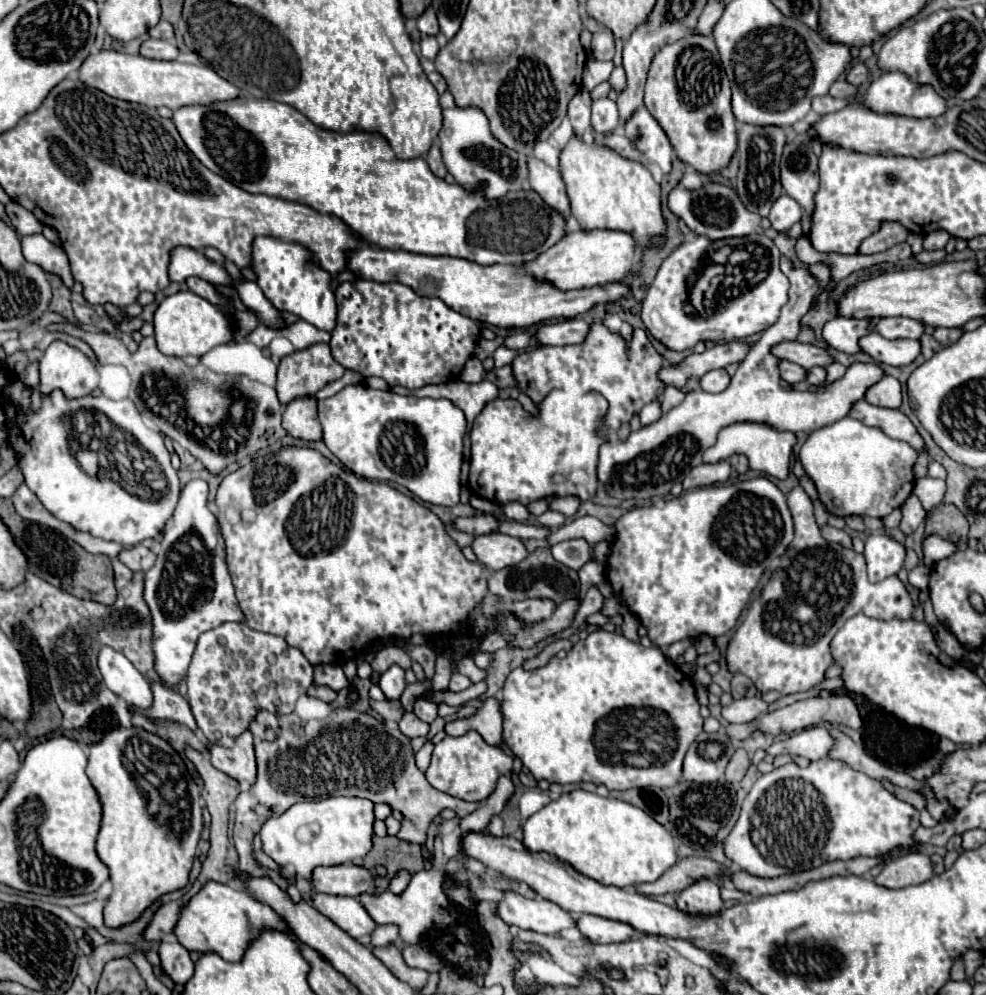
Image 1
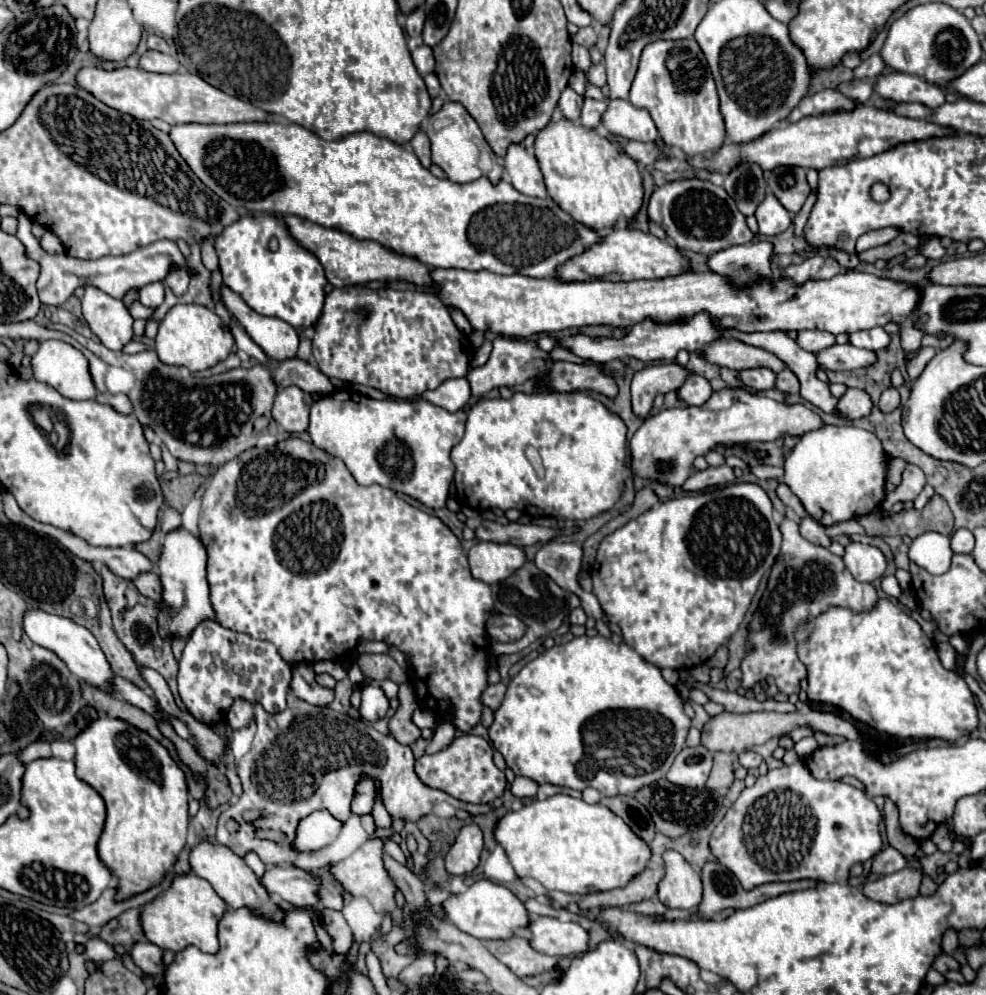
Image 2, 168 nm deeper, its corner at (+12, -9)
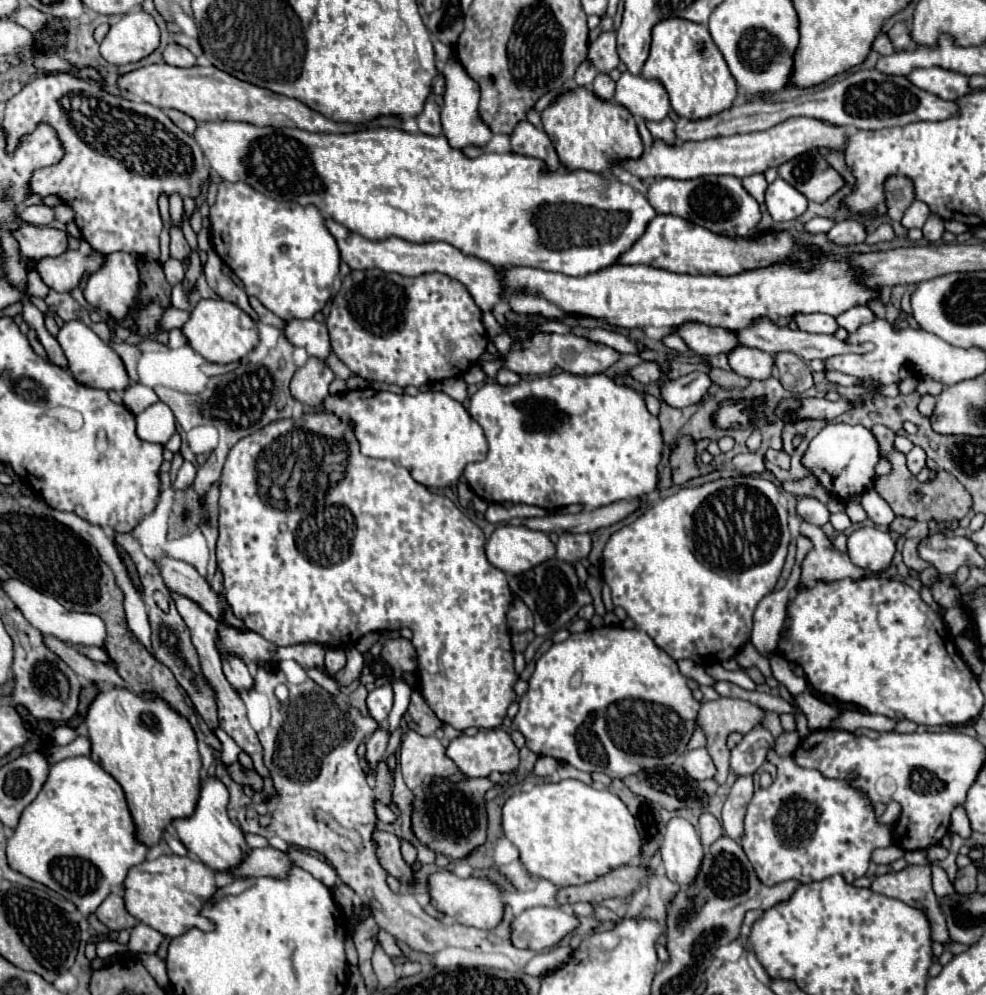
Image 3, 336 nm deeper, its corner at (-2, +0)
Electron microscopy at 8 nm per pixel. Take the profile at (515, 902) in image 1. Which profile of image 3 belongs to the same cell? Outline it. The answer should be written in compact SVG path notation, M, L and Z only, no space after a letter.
M440 870L428 876L428 894L438 912L456 918L464 926L476 926L490 930L498 926L504 912L504 902L500 900L500 888L488 878L456 878L448 870Z

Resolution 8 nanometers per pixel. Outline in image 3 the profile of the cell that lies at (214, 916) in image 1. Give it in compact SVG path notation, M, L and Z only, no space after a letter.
M160 856L156 860L146 860L132 866L122 882L122 898L126 910L140 922L152 926L164 936L176 938L190 928L212 930L212 922L200 914L204 902L208 902L216 892L214 872L196 860L180 856Z

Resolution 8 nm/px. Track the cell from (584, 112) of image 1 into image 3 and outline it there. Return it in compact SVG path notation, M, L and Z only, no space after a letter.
M586 58L586 60L584 60L584 62L578 66L574 80L576 80L576 84L578 84L578 86L584 86L584 88L592 88L592 82L594 82L596 74L598 74L596 66L594 66L594 64L592 64L592 62Z

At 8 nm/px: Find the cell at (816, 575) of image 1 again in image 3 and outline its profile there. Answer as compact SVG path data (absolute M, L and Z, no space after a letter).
M802 522L800 534L808 536L814 542L814 550L808 552L806 560L802 562L802 576L800 584L812 586L818 580L832 582L832 580L842 580L842 578L864 578L866 570L854 566L848 558L846 552L838 552L830 538L814 524Z

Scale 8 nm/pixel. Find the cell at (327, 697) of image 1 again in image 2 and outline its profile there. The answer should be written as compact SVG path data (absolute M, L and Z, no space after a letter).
M296 663L292 667L292 693L310 705L326 707L332 703L334 691L320 687L314 677L316 675L310 663Z

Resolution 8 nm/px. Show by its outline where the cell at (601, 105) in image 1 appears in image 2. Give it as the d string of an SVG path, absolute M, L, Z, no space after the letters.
M586 99L584 107L582 107L582 115L580 115L580 125L588 127L588 129L596 129L602 121L602 115L608 107L608 101L596 101L596 99Z

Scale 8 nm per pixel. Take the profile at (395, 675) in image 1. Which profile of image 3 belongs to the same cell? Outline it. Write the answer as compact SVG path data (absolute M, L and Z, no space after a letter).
M384 684L384 686L374 688L368 694L366 706L368 706L368 714L376 722L384 722L388 718L390 710L392 710L392 686L390 684Z

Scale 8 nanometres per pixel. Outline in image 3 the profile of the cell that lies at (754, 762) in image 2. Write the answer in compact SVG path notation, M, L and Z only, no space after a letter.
M754 726L744 740L734 746L730 756L730 770L736 776L750 776L754 774L766 760L766 752L774 746L774 736L762 726Z

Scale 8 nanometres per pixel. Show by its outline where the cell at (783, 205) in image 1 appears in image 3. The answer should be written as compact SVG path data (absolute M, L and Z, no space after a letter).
M780 176L766 188L766 208L774 222L794 220L806 212L808 200Z

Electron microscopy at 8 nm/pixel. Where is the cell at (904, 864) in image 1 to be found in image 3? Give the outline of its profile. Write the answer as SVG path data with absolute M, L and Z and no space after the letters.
M906 866L900 872L876 876L870 890L922 910L930 922L930 930L946 930L944 916L932 890L932 872L928 866Z

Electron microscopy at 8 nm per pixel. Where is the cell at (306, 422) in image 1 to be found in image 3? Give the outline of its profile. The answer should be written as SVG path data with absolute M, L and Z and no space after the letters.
M308 358L304 366L300 366L290 382L290 392L296 400L308 406L320 406L328 396L328 386L334 380L334 372L320 358Z

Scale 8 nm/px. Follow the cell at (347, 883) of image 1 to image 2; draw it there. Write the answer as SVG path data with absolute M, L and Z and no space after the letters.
M298 867L266 869L262 885L268 889L268 893L296 907L318 907L320 903L320 879Z

